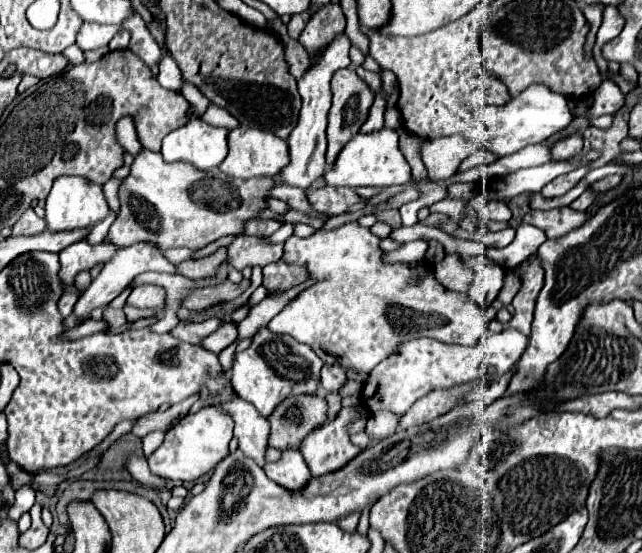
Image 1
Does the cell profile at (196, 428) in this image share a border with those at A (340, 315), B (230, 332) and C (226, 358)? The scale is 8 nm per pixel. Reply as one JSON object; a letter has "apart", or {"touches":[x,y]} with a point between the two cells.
{"A":"apart","B":"apart","C":"apart"}

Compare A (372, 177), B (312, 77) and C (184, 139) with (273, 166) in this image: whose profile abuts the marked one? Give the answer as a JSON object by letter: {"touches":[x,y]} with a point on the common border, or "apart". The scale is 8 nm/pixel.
{"A":"apart","B":{"touches":[287,156]},"C":{"touches":[227,150]}}

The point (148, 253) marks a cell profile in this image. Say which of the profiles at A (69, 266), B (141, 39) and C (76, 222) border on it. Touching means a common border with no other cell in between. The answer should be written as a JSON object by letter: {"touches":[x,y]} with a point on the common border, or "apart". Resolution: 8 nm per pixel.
{"A":{"touches":[112,256]},"B":"apart","C":"apart"}

